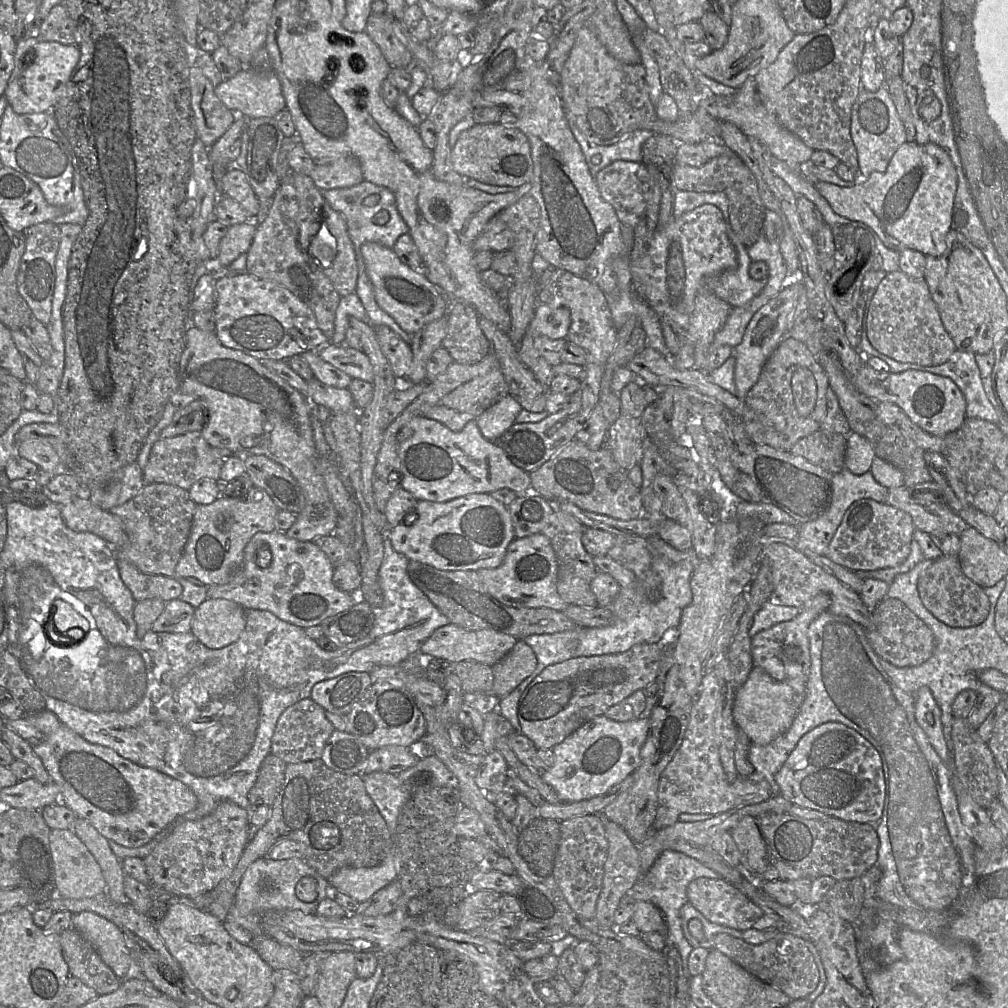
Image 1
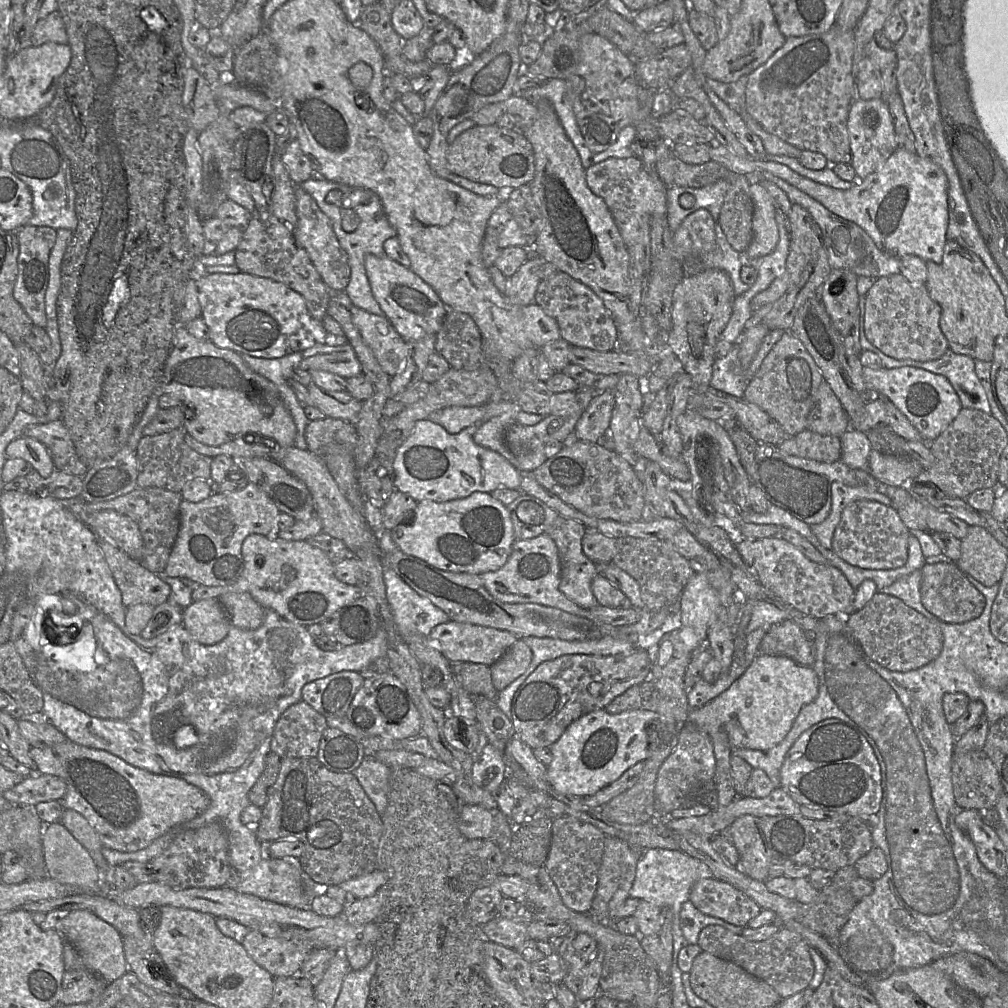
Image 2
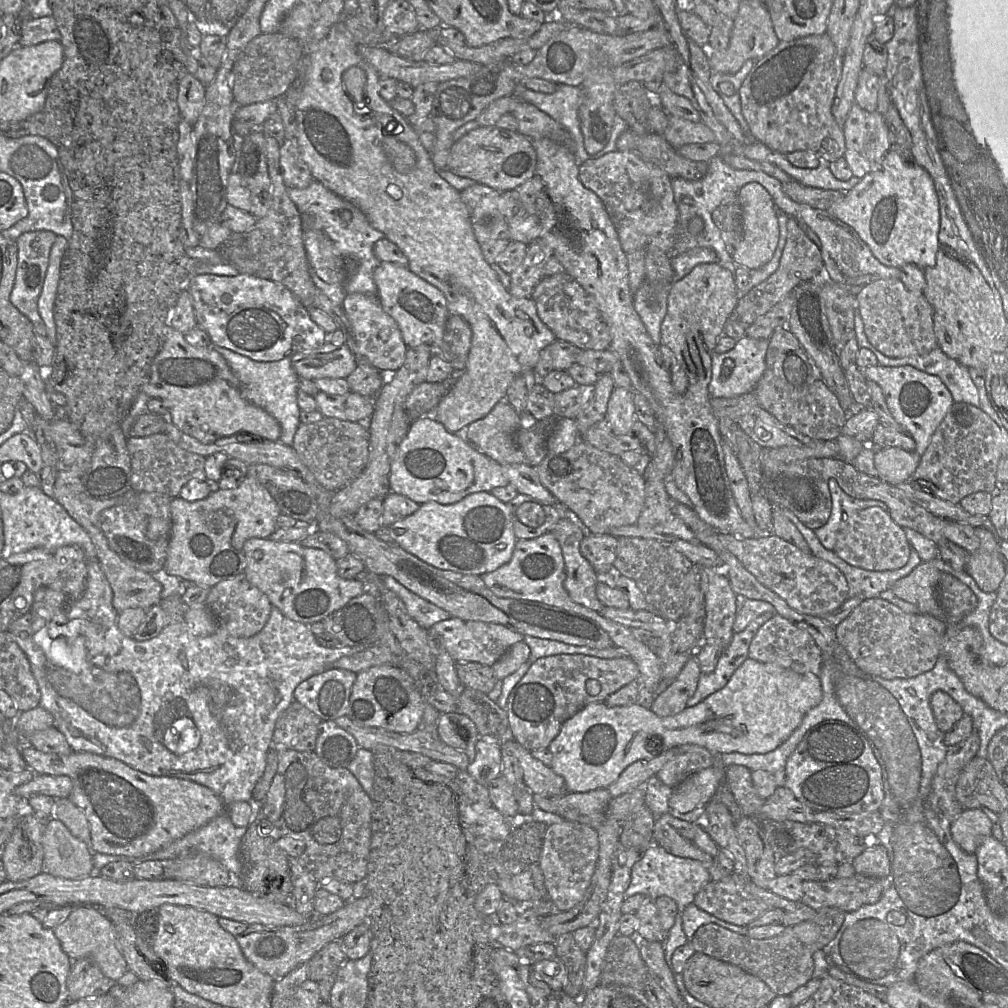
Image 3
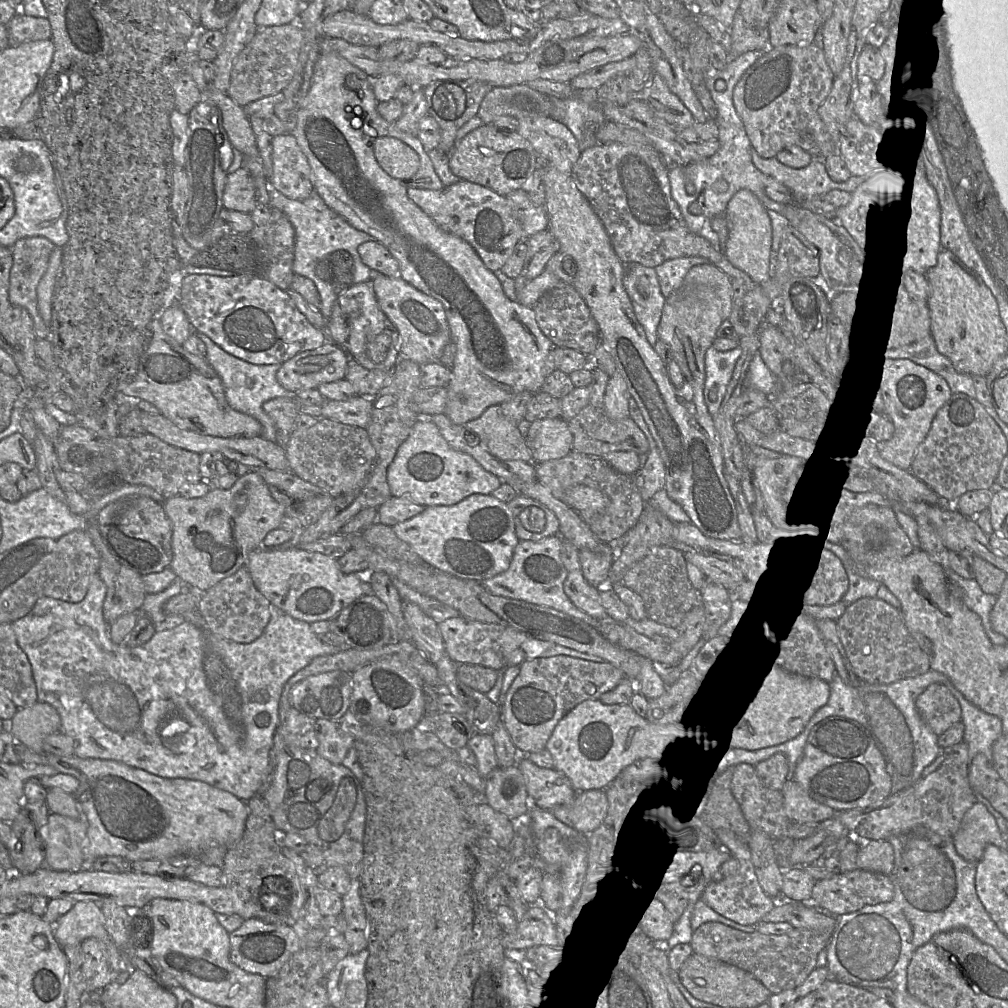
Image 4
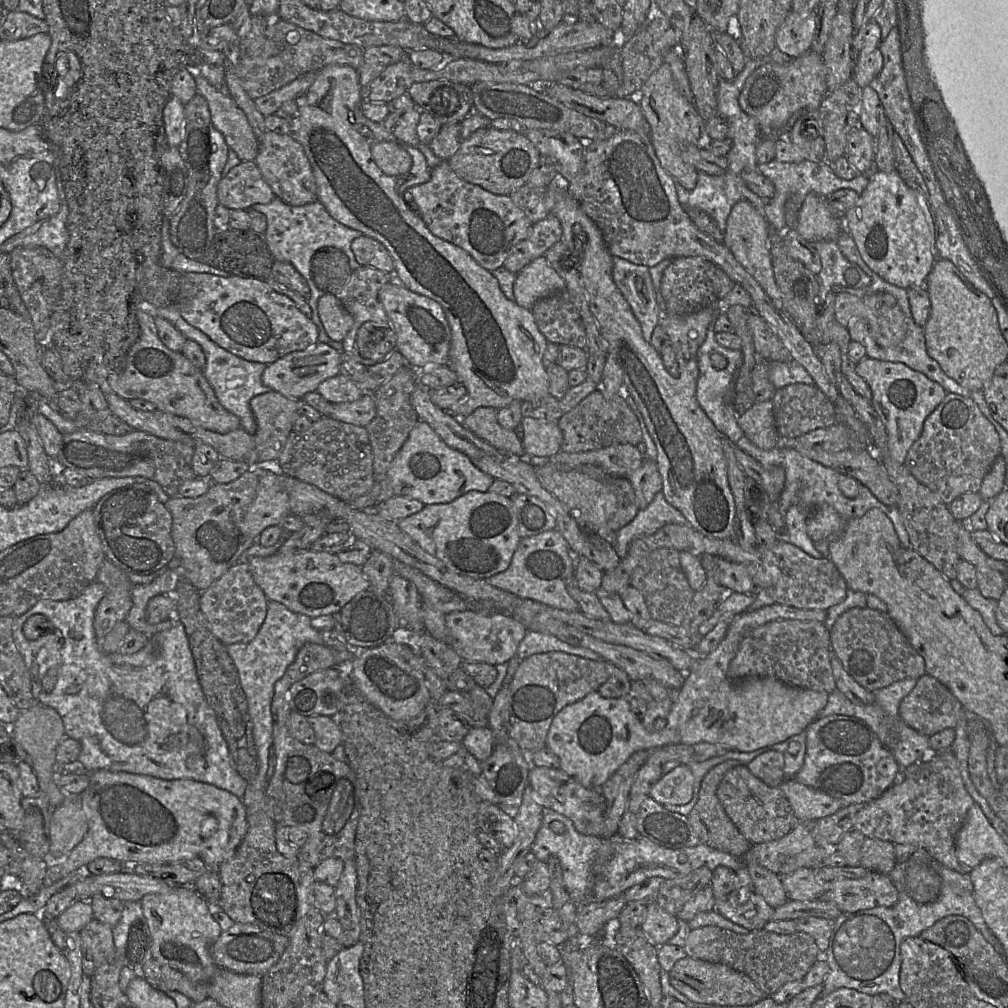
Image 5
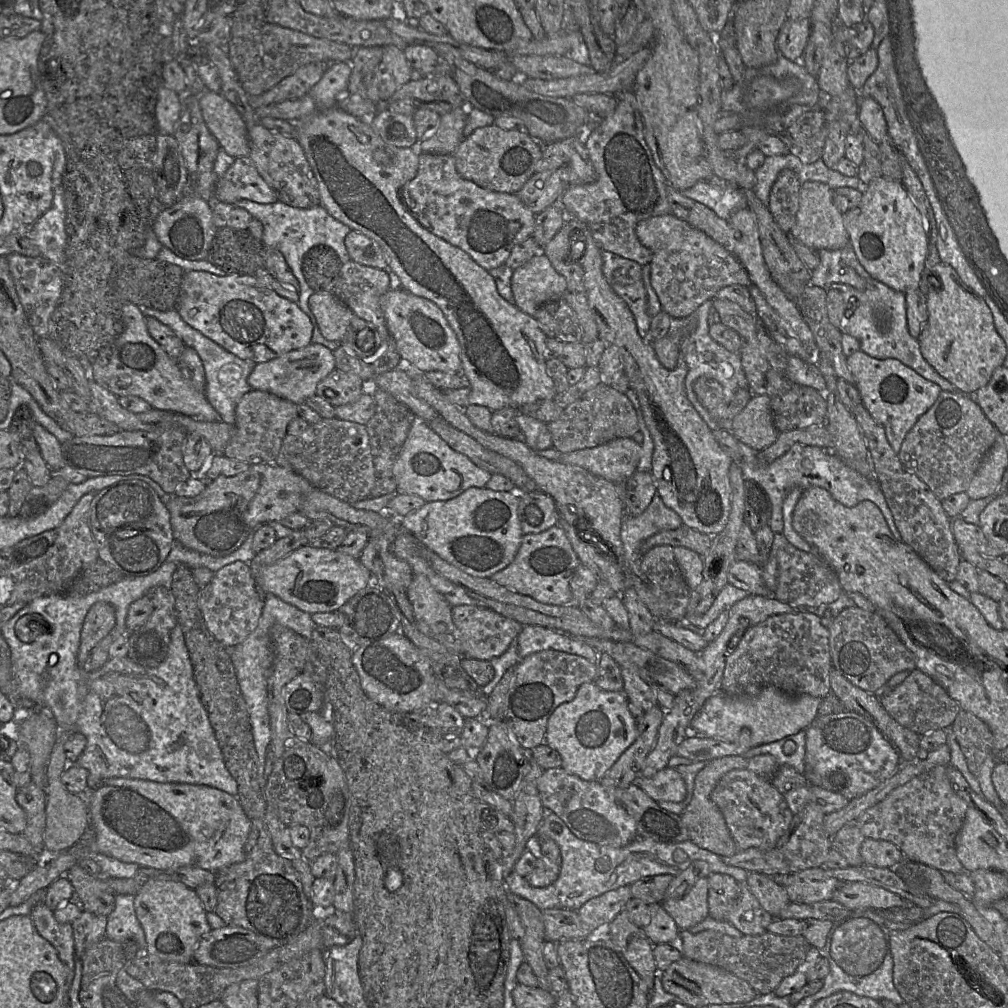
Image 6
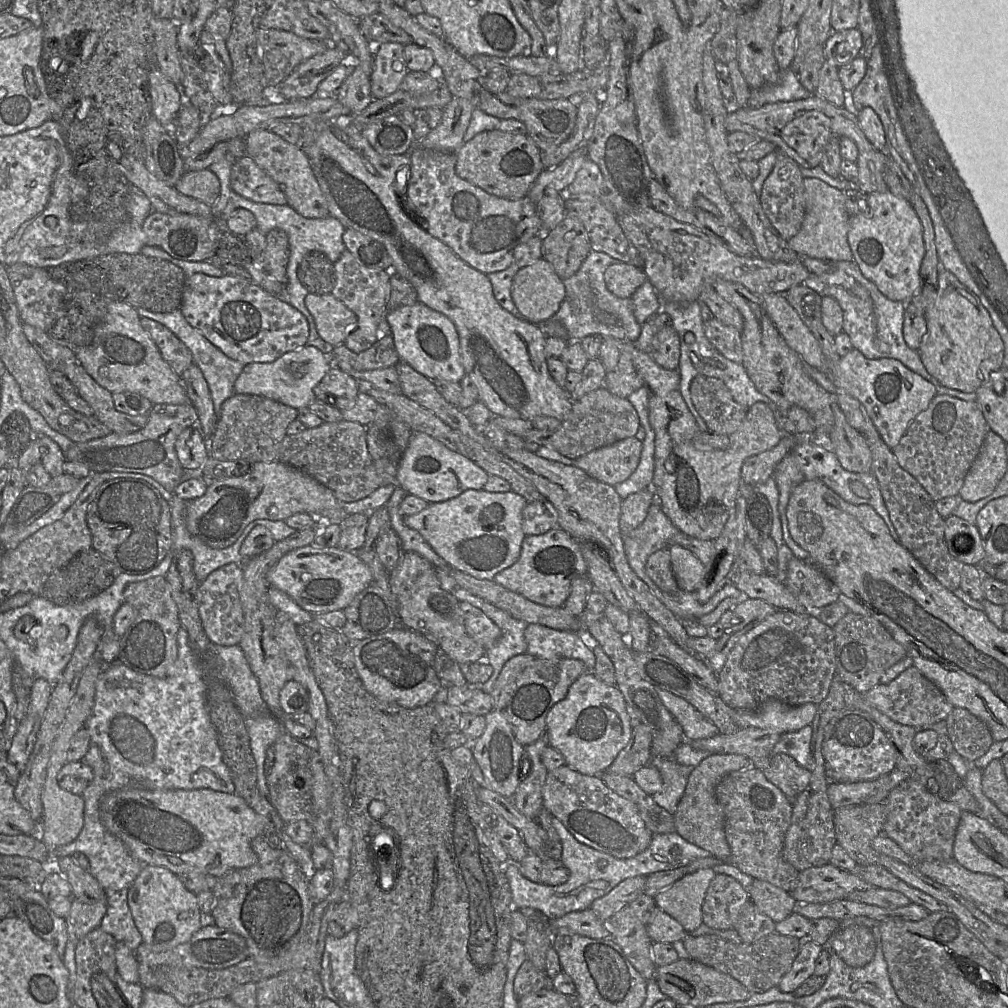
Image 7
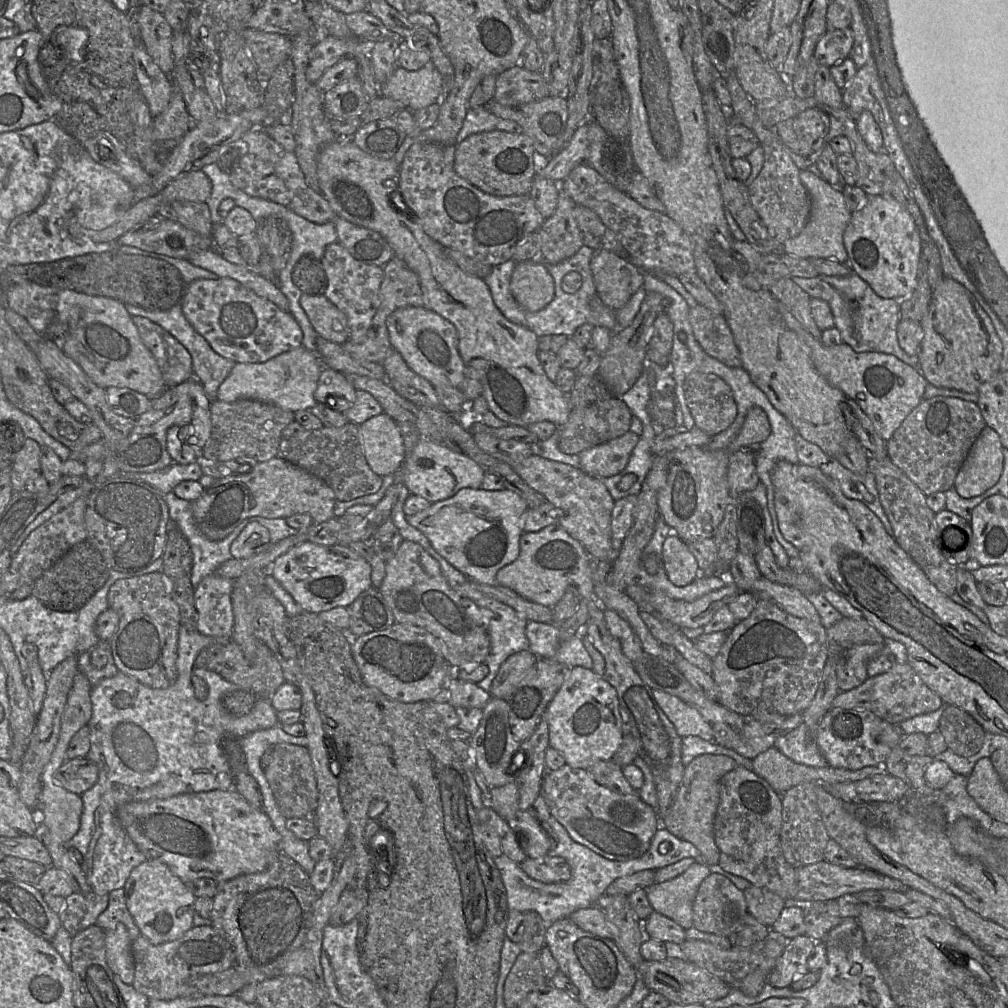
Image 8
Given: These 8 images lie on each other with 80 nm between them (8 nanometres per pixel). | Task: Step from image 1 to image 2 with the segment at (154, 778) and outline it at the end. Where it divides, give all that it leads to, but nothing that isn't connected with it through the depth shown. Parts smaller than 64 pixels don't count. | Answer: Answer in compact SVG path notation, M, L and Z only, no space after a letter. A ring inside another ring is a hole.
M69 739L46 748L31 747L29 755L36 763L37 774L57 776L66 783L66 793L57 801L61 801L65 809L80 813L96 831L103 847L116 851L135 852L148 847L174 826L202 814L210 803L201 789L183 779L151 773L107 751L85 747Z

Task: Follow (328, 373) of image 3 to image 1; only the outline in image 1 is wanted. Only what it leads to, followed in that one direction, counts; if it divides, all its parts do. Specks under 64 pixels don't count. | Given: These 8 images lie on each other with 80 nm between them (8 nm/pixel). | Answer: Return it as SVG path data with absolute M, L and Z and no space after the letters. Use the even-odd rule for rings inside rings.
M332 343L325 344L317 351L324 361L348 374L352 379L373 382L373 367L364 352Z

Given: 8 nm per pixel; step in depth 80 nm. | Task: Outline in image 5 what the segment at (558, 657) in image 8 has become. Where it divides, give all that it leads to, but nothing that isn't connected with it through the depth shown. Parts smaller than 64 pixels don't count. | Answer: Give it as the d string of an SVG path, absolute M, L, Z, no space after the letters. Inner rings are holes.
M527 631L525 637L518 646L516 656L508 662L504 685L508 685L511 682L521 660L534 654L554 651L565 652L595 661L603 660L600 655L594 651L569 645L551 634Z

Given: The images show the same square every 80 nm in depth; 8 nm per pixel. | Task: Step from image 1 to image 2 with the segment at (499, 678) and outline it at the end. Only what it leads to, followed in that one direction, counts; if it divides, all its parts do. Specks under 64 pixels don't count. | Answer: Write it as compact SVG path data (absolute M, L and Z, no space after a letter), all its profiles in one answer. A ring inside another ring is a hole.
M518 639L510 649L491 667L492 683L500 692L529 667L532 651L522 639Z

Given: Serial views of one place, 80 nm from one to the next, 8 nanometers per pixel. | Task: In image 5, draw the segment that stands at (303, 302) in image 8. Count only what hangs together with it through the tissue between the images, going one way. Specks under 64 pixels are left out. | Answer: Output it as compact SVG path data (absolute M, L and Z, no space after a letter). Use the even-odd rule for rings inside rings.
M328 293L319 298L317 309L327 336L342 343L354 323L351 314L335 295Z

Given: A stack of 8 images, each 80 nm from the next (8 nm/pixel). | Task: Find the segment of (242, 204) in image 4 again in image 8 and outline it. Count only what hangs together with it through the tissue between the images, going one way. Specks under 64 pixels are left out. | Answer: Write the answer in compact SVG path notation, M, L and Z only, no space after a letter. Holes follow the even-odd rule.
M242 153L230 171L232 184L246 194L289 206L290 195L273 166L254 155Z

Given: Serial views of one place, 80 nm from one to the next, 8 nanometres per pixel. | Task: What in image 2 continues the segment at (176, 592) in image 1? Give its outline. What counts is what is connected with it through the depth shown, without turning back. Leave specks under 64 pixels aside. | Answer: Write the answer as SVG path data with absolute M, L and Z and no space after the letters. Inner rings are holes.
M98 538L98 544L121 591L126 608L137 604L157 606L168 601L171 587L157 574L131 559L111 542Z

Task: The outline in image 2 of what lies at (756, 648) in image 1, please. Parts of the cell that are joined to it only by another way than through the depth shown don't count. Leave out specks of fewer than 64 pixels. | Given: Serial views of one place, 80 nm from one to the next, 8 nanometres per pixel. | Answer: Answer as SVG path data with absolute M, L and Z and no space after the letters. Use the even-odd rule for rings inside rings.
M791 619L769 627L759 645L759 653L787 657L801 666L811 668L816 657L813 638Z

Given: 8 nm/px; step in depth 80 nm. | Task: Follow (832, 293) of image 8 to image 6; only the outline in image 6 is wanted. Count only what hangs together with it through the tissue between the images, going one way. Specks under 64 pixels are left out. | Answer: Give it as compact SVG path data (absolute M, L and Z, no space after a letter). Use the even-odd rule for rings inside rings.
M851 245L838 250L820 250L818 255L820 264L812 271L809 285L817 286L827 291L839 290L843 294L851 295L847 303L844 323L839 328L843 334L848 334L857 339L860 343L860 350L872 358L897 359L926 380L937 384L941 390L962 393L956 386L940 376L923 358L918 339L909 334L905 293L895 291L872 278L857 260ZM877 308L884 308L891 312L891 328L887 333L882 333L877 328Z

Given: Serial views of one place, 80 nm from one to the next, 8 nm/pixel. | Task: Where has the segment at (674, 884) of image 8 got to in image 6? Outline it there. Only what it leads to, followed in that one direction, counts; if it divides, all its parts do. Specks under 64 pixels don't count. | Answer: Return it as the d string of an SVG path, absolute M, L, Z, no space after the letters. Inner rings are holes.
M708 877L699 879L682 898L664 899L662 907L674 919L680 930L689 930L708 914Z

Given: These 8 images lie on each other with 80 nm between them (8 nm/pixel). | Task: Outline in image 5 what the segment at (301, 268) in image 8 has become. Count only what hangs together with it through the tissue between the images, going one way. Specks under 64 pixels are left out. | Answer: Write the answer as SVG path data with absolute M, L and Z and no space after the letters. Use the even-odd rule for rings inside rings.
M336 248L317 251L312 257L310 270L317 288L335 296L347 284L352 273L347 256Z

